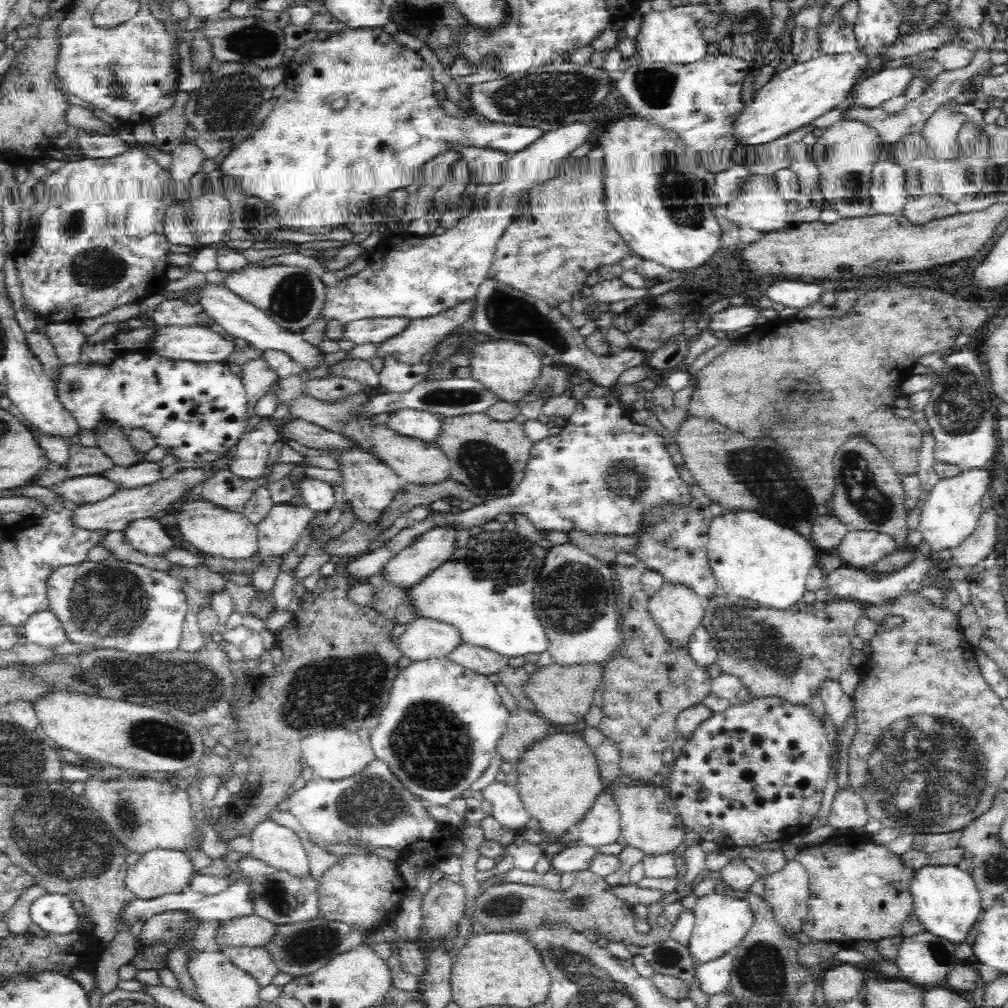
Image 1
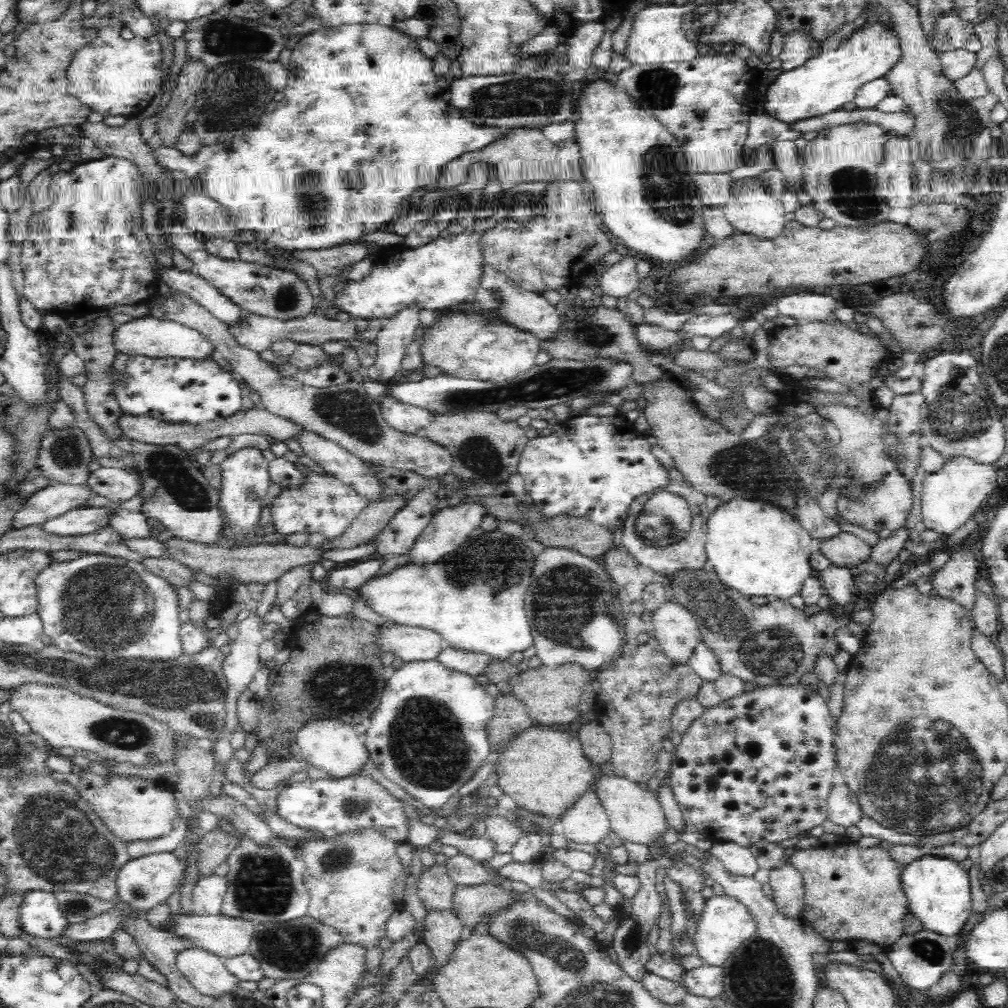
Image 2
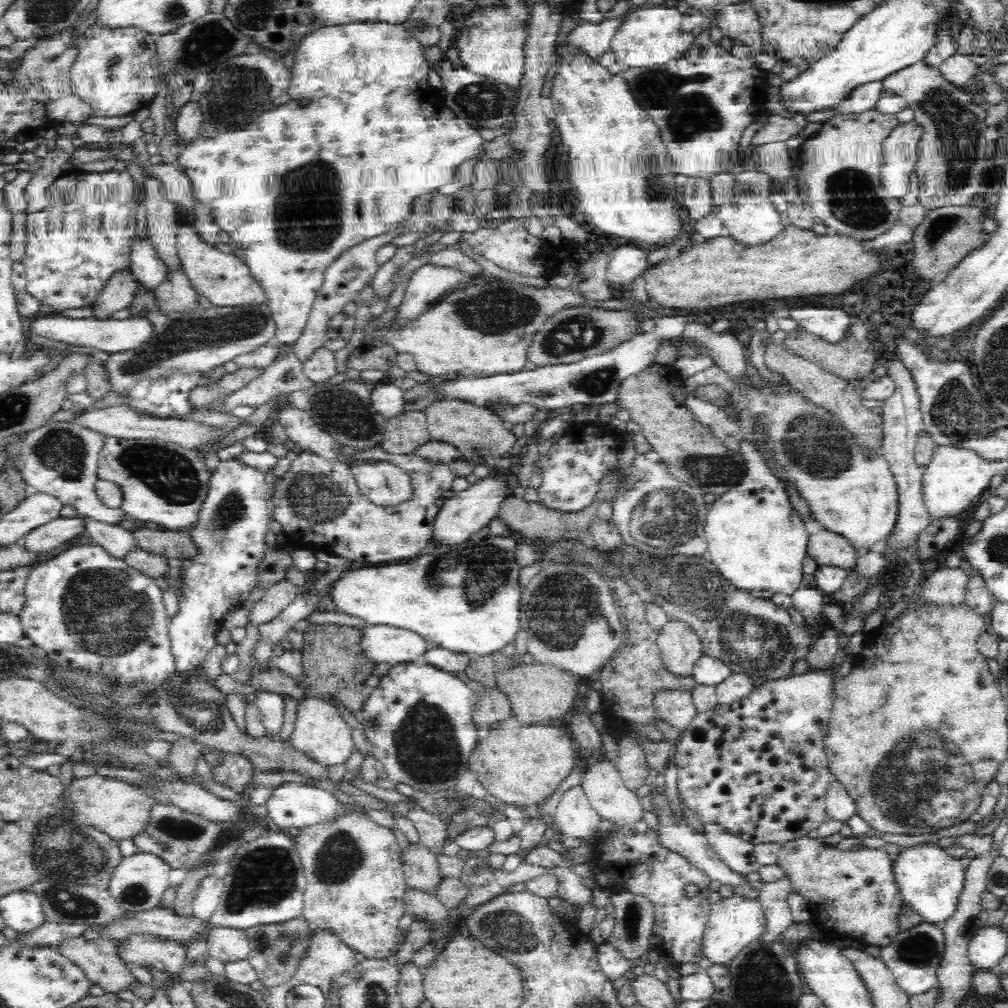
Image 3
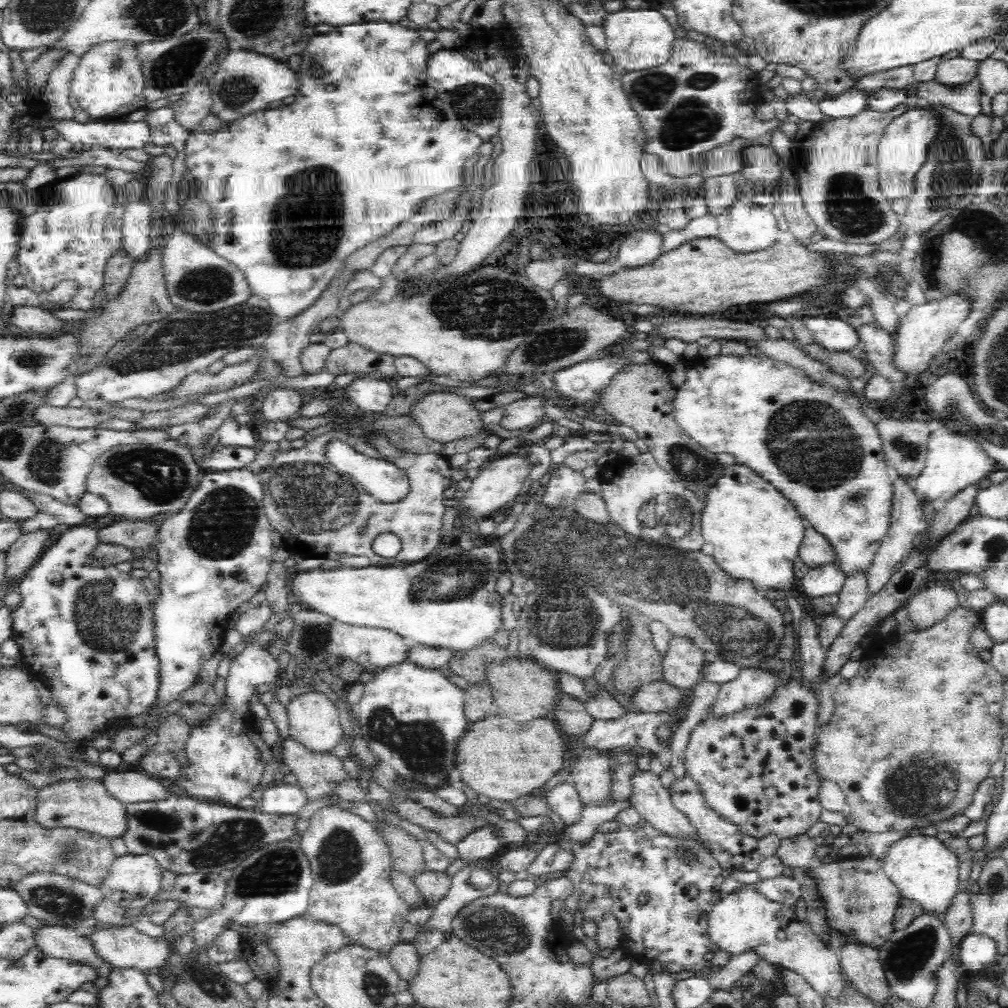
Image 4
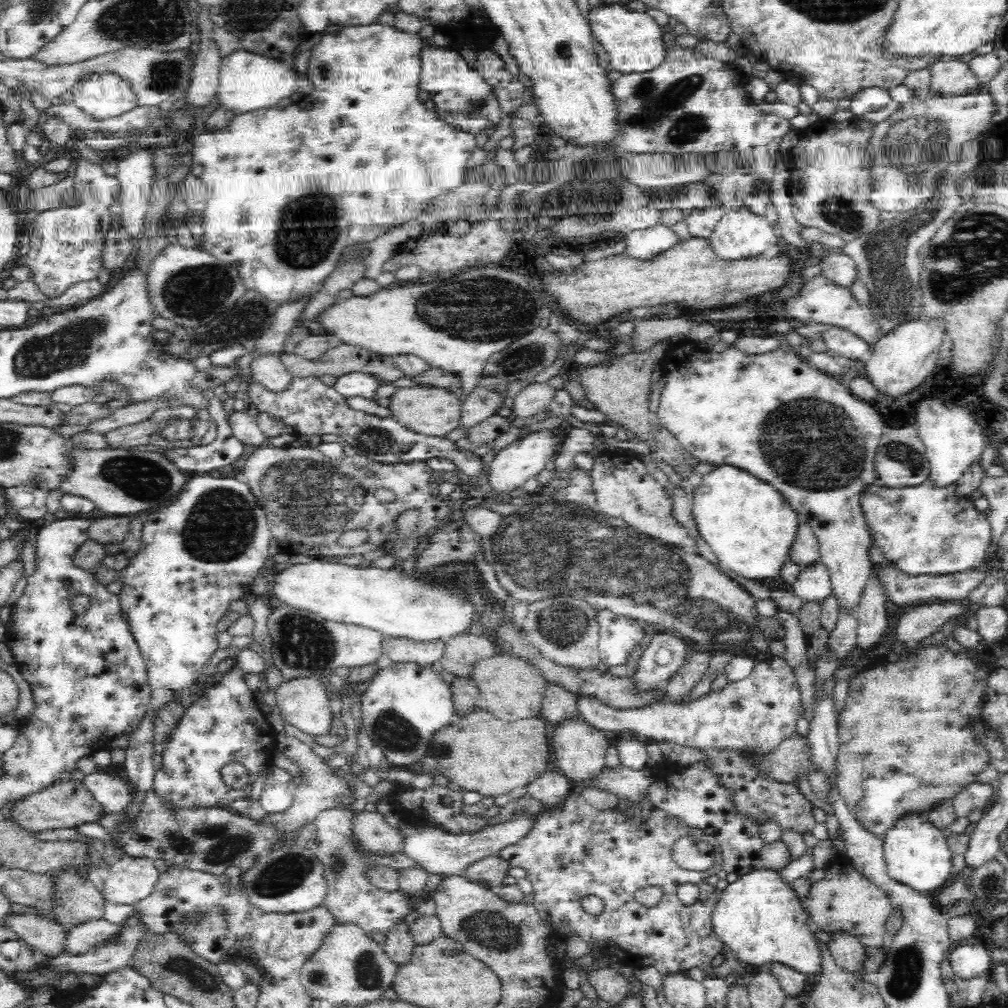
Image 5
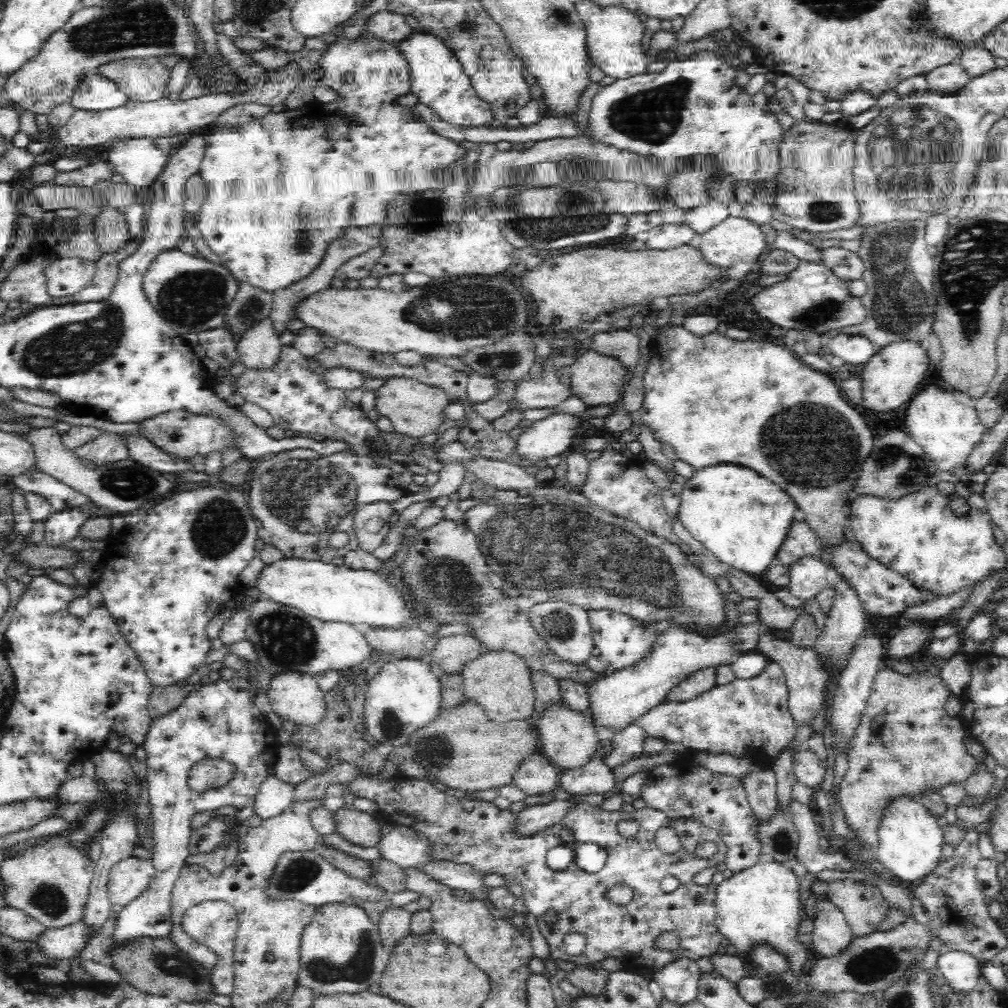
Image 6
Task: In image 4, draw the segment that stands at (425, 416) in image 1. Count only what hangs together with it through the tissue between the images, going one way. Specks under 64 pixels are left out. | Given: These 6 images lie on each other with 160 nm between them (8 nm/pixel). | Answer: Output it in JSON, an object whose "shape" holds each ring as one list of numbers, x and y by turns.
{"shape":[[358,378,344,388,343,392,354,398,362,410,372,414,384,414,393,398,392,386,384,378]]}

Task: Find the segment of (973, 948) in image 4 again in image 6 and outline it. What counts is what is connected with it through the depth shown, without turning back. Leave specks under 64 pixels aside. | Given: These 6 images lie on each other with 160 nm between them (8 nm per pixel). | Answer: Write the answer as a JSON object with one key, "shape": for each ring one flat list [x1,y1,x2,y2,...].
{"shape":[[946,950,938,958,938,981,946,982,948,990,969,991,981,976,982,960,964,950]]}

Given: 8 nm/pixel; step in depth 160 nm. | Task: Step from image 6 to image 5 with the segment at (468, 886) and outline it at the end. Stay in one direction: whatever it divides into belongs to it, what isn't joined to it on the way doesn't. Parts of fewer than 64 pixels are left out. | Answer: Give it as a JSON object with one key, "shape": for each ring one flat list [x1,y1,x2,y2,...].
{"shape":[[498,855,489,856,470,864,462,876,469,881,480,883,488,889,492,889,495,894,499,894,502,886,502,879,508,875,510,861,502,859]]}

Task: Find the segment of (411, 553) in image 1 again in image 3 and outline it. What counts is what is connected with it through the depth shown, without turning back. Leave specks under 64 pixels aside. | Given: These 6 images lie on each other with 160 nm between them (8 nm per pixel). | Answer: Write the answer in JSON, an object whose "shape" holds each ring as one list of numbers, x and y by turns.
{"shape":[[489,475,470,485,466,490,458,491,453,497,443,499,439,511,431,522,430,544,434,546,456,546,467,543,479,530,497,517,499,504,508,494,506,475]]}

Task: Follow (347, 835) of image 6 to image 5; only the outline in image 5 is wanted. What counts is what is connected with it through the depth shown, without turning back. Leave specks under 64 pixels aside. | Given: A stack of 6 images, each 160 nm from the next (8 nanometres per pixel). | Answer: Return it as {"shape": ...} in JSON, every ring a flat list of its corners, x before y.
{"shape":[[370,807,354,813,354,837,370,851,386,856,404,855,406,837,398,826,391,826,384,821,381,813]]}

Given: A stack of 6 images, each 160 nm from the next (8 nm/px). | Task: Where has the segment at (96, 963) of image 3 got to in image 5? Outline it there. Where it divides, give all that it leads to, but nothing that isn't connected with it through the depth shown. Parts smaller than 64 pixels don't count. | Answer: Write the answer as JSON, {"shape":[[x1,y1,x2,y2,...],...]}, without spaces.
{"shape":[[13,913,4,918,4,925,12,927,42,957,66,953,67,930,60,923,50,920,50,917]]}

